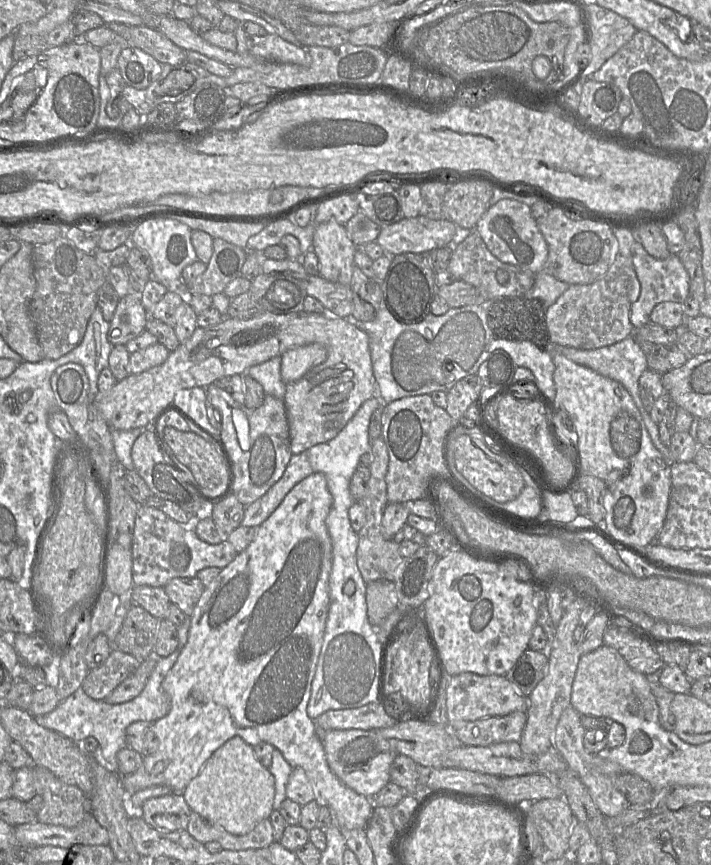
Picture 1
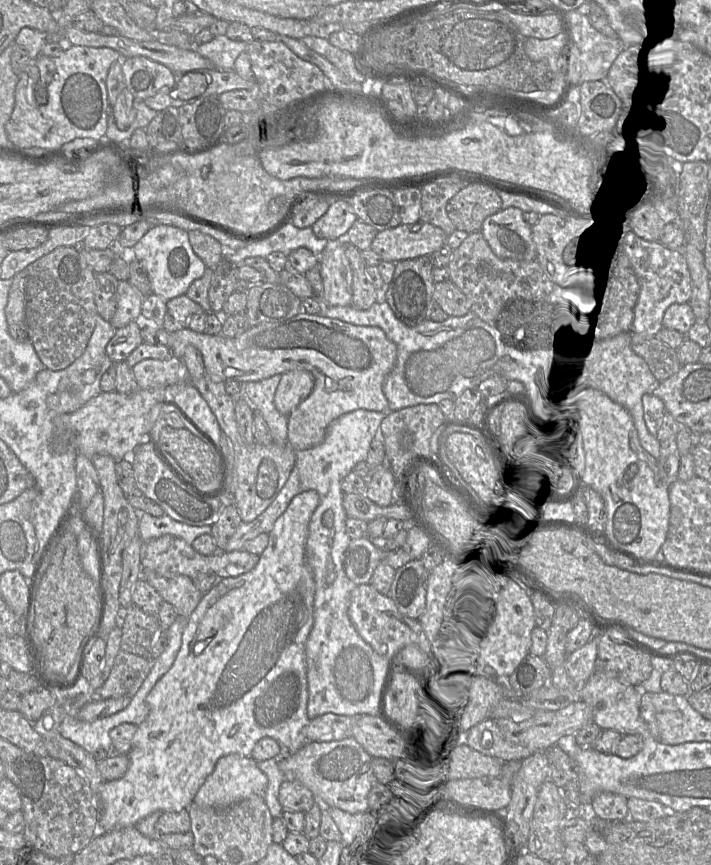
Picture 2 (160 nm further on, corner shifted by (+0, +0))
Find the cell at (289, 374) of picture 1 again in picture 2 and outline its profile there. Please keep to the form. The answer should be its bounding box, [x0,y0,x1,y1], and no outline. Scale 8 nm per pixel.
[274,370,314,416]

